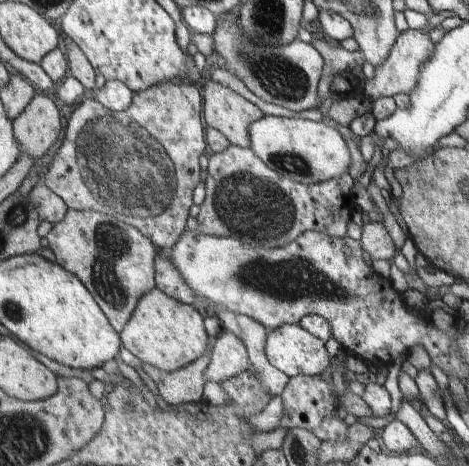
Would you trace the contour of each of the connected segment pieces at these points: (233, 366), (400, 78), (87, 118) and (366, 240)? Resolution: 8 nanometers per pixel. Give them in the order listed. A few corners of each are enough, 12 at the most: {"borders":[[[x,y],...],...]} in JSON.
{"borders":[[[231,330],[216,340],[205,384],[250,368],[247,346]],[[427,33],[398,34],[358,92],[374,102],[409,94],[433,54]],[[195,83],[72,112],[43,182],[160,250],[208,145]],[[370,219],[359,241],[371,261],[397,251],[382,224]]]}

